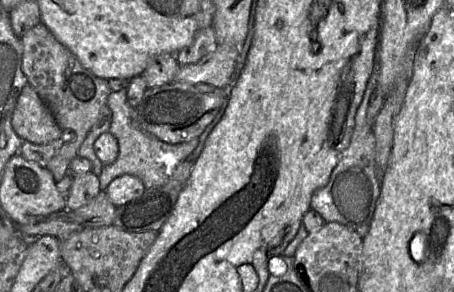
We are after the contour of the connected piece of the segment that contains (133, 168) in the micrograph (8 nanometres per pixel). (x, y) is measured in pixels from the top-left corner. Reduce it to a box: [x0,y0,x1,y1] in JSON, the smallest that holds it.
[99,89,199,192]

